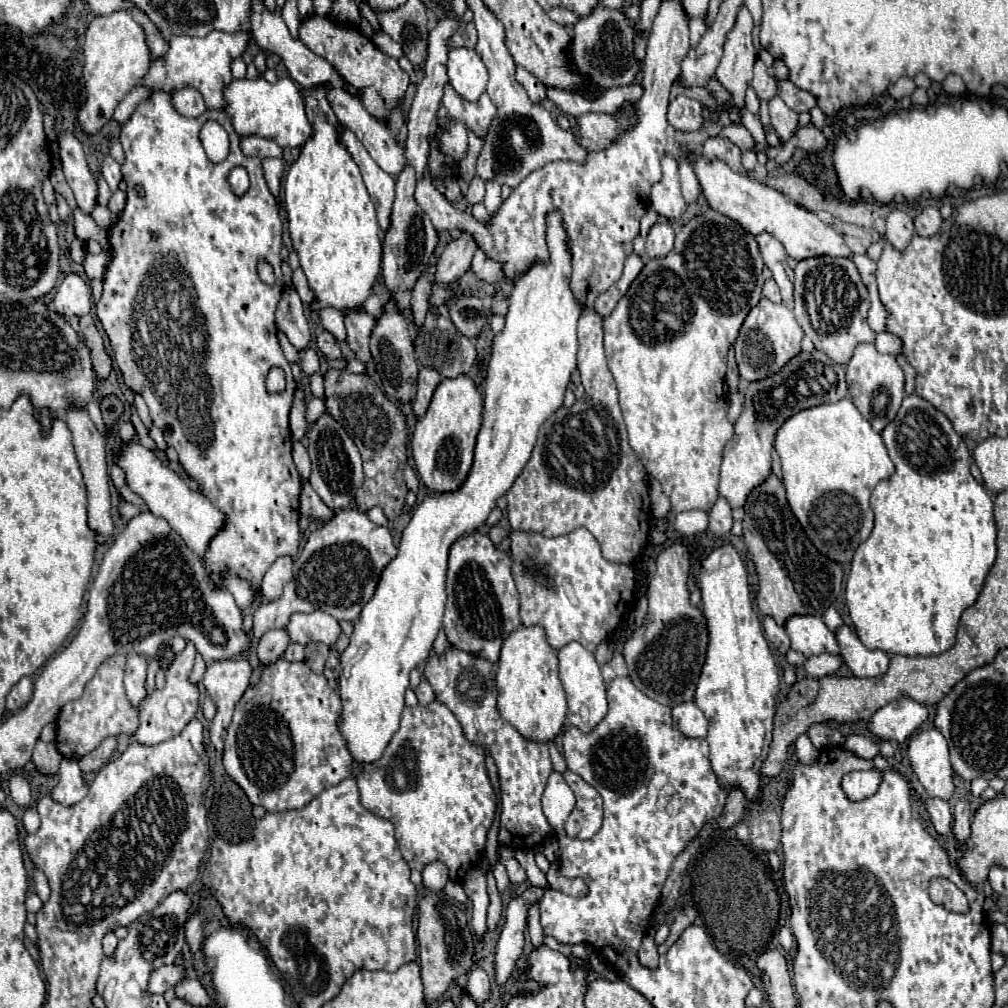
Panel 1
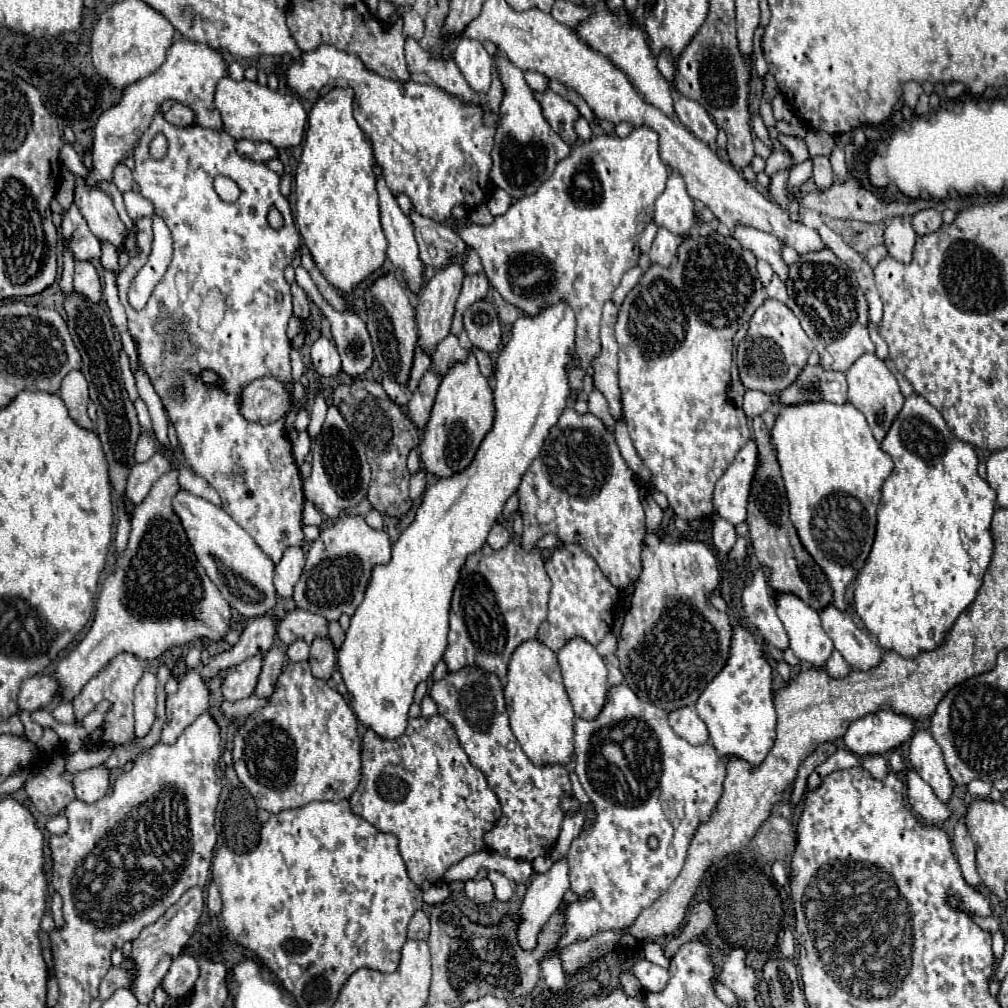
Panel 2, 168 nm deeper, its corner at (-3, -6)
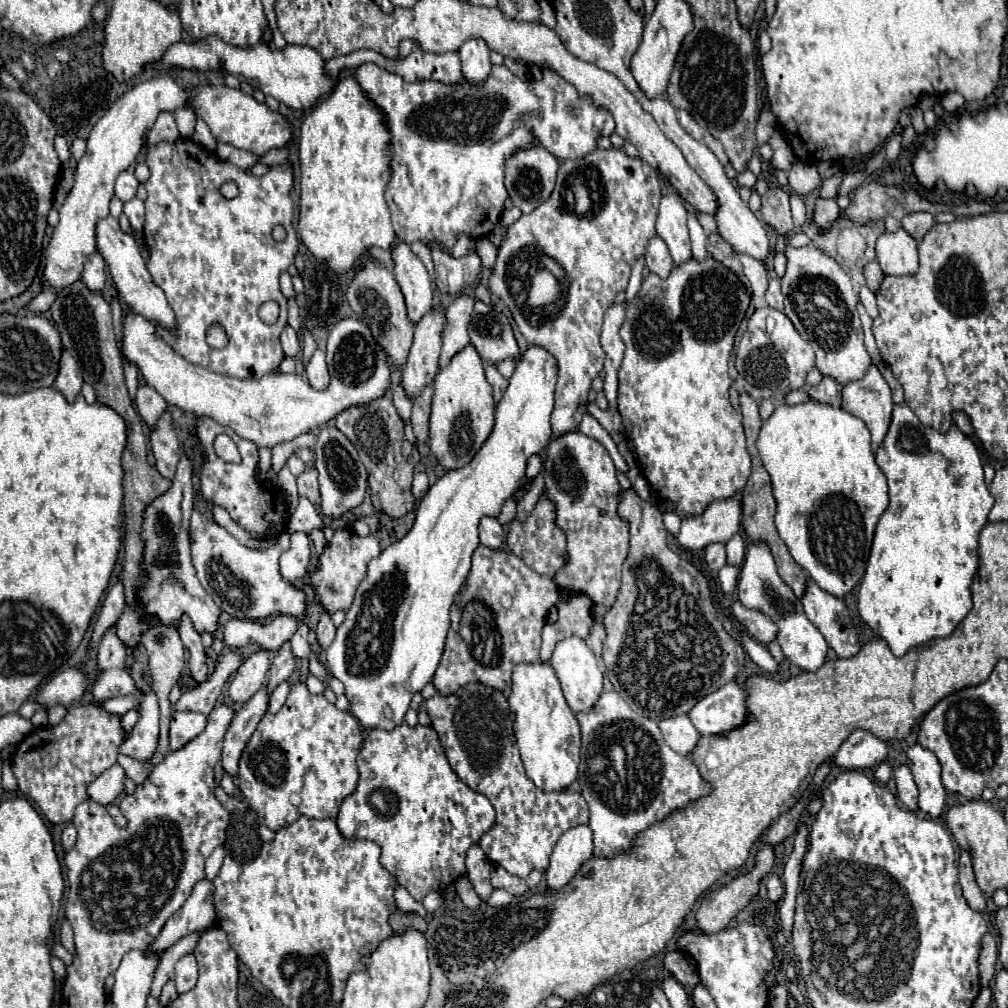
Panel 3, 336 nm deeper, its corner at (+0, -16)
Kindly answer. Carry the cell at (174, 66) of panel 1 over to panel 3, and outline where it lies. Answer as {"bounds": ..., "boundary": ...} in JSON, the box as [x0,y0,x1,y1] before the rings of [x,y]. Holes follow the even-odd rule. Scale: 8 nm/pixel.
{"bounds":[46,76,188,288],"boundary":[[[154,76],[120,96],[112,108],[96,122],[88,136],[86,154],[78,162],[74,188],[60,208],[60,222],[54,228],[52,240],[46,248],[46,286],[66,288],[80,280],[84,260],[96,252],[94,224],[110,214],[108,206],[114,196],[116,176],[134,164],[158,114],[172,112],[176,108],[188,108],[188,90],[184,90],[184,86],[180,86],[172,76]]]}

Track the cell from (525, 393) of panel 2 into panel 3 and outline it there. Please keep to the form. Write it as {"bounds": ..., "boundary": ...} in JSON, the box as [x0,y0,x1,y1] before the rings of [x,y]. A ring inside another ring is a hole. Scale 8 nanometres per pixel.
{"bounds":[326,344,556,730],"boundary":[[[530,344],[526,352],[516,358],[516,370],[496,406],[496,420],[490,438],[470,460],[470,464],[454,472],[446,472],[434,482],[416,510],[416,522],[412,530],[402,540],[390,544],[368,564],[368,574],[356,590],[356,598],[346,612],[346,620],[338,628],[336,640],[326,650],[328,670],[334,678],[342,680],[346,698],[350,702],[350,712],[364,728],[394,730],[400,726],[404,722],[406,710],[410,708],[412,696],[432,682],[450,628],[450,606],[470,572],[472,554],[480,546],[478,524],[482,516],[498,518],[504,502],[518,490],[528,458],[542,454],[552,438],[550,416],[554,410],[556,374],[556,358],[548,350]]]}

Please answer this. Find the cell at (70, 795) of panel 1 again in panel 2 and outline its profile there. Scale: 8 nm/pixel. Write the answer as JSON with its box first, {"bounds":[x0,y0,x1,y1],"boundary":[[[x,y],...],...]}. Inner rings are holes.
{"bounds":[73,764,111,802],"boundary":[[[103,764],[77,772],[75,780],[73,780],[77,798],[83,802],[97,802],[101,796],[105,796],[109,790],[109,784],[111,784],[109,774],[111,772]]]}

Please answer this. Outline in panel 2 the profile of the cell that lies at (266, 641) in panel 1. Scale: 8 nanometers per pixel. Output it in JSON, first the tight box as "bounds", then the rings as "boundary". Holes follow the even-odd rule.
{"bounds":[255,648,283,698],"boundary":[[[271,648],[263,656],[263,670],[259,674],[259,682],[255,688],[257,698],[269,698],[269,694],[273,694],[273,686],[281,670],[283,670],[283,652],[279,648]]]}

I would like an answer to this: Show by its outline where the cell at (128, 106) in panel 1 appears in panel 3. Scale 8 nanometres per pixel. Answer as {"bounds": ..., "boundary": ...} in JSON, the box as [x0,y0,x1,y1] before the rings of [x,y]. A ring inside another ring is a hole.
{"bounds":[173,108,196,138],"boundary":[[[189,108],[177,109],[173,112],[176,124],[182,138],[192,138],[194,134],[196,116]]]}

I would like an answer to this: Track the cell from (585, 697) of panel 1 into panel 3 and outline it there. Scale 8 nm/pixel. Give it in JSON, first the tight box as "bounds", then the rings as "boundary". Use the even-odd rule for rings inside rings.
{"bounds":[550,636,602,714],"boundary":[[[570,636],[570,638],[560,640],[554,648],[550,664],[558,674],[558,680],[562,684],[562,692],[564,692],[564,698],[566,698],[570,710],[574,714],[576,712],[588,712],[598,702],[598,698],[602,694],[602,672],[598,670],[596,656],[586,646],[586,642],[580,640],[578,636]]]}

